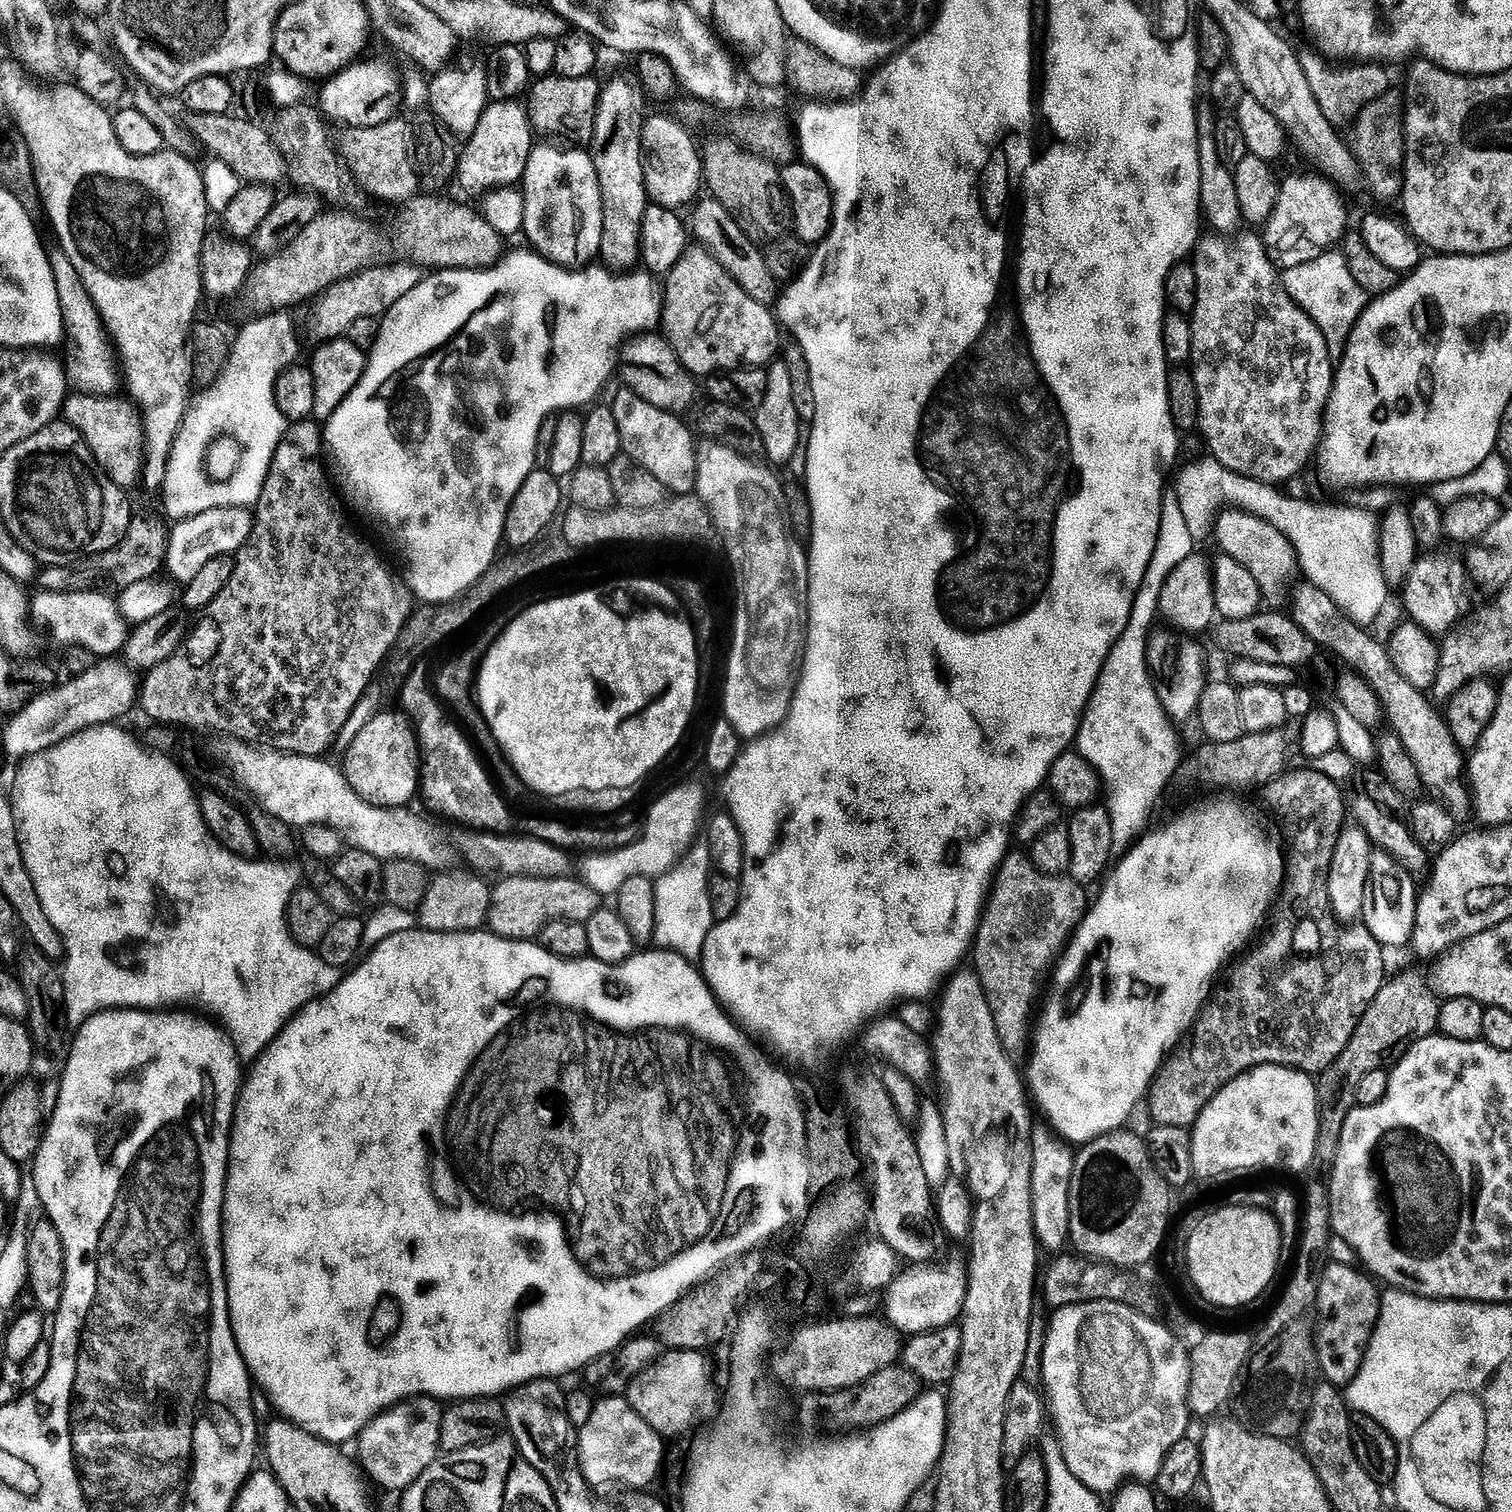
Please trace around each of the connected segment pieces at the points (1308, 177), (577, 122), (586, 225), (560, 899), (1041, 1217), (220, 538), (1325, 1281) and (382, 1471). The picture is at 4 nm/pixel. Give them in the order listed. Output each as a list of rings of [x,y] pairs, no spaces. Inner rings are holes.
[[[1311,173],[1294,174],[1281,181],[1276,206],[1262,230],[1268,256],[1282,270],[1304,265],[1306,260],[1339,245],[1350,228],[1341,191],[1328,178]]]
[[[549,74],[537,79],[531,85],[530,95],[526,100],[528,121],[532,124],[533,133],[539,139],[541,136],[544,139],[541,141],[544,142],[559,142],[564,146],[591,145],[595,134],[597,101],[601,96],[601,88],[601,81],[592,74],[582,78],[564,78]]]
[[[560,146],[533,147],[524,171],[522,193],[523,235],[528,235],[532,243],[529,245],[545,260],[567,270],[579,270],[599,257],[603,228],[602,191],[599,190],[595,162],[587,151],[565,150]]]
[[[514,876],[505,877],[499,882],[498,886],[493,887],[487,925],[489,931],[495,933],[496,936],[505,937],[508,940],[533,941],[552,920],[587,923],[589,918],[604,906],[604,898],[596,890],[581,879],[572,876],[566,879],[530,879],[528,876]]]
[[[1035,1125],[1031,1134],[1032,1166],[1028,1170],[1029,1190],[1032,1193],[1033,1226],[1036,1239],[1043,1247],[1059,1235],[1069,1237],[1069,1188],[1073,1174],[1075,1151],[1056,1130],[1049,1125]],[[1056,1220],[1060,1220],[1060,1230],[1056,1230]]]
[[[226,506],[175,521],[169,531],[167,575],[179,585],[185,586],[192,578],[197,577],[198,570],[201,570],[206,562],[219,556],[232,556],[239,552],[240,547],[250,538],[253,519],[253,513],[248,508]]]
[[[1332,1262],[1321,1271],[1315,1287],[1314,1331],[1320,1374],[1341,1390],[1347,1389],[1358,1370],[1362,1370],[1364,1355],[1378,1326],[1382,1292],[1376,1289],[1377,1281],[1369,1276],[1363,1276],[1348,1264]]]
[[[414,1396],[411,1400],[402,1400],[392,1408],[387,1408],[375,1416],[361,1430],[354,1447],[360,1451],[358,1463],[375,1484],[396,1494],[403,1493],[430,1466],[440,1450],[440,1423],[444,1417],[445,1405],[431,1396]]]

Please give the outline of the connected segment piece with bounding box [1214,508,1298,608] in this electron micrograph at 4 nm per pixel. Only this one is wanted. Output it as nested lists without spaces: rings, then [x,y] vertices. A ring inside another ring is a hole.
[[[1226,508],[1217,517],[1214,540],[1220,544],[1220,550],[1225,555],[1234,558],[1254,575],[1269,607],[1283,607],[1286,600],[1285,578],[1291,576],[1294,568],[1297,569],[1298,561],[1293,544],[1280,530],[1241,508]]]

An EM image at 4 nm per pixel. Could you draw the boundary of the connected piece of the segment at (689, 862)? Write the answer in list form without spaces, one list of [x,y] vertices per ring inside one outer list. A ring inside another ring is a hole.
[[[693,843],[680,863],[655,881],[653,890],[655,943],[661,949],[676,952],[693,962],[703,957],[704,943],[714,923],[712,892],[708,889],[708,868],[710,872],[712,867],[712,855],[707,843]]]

